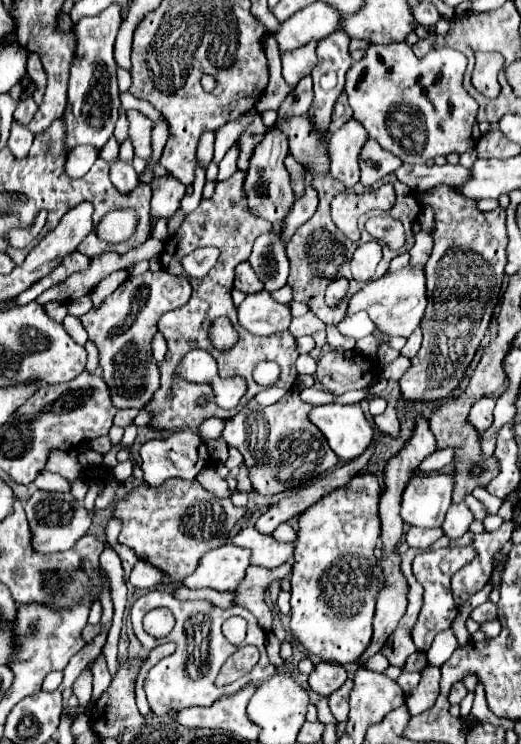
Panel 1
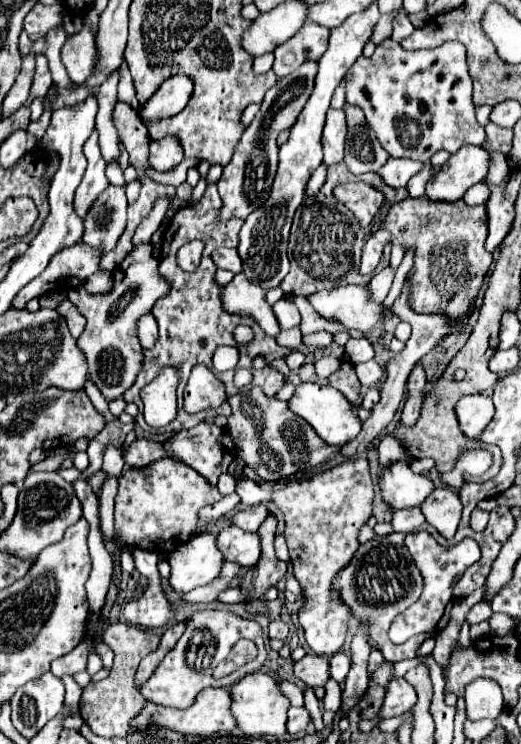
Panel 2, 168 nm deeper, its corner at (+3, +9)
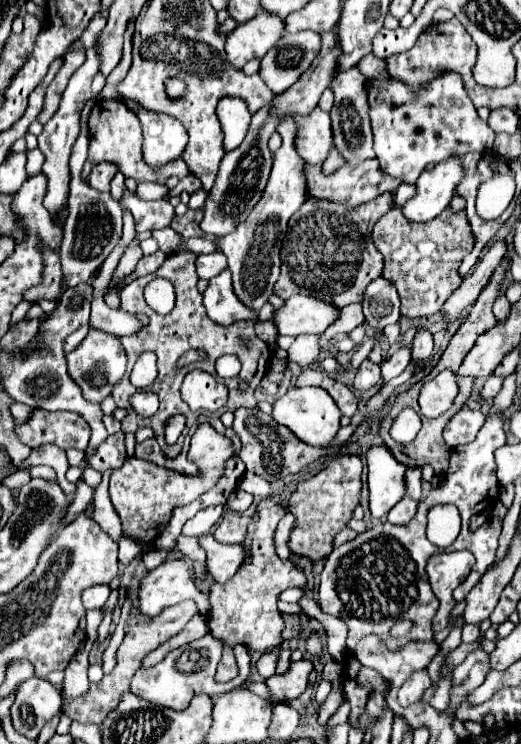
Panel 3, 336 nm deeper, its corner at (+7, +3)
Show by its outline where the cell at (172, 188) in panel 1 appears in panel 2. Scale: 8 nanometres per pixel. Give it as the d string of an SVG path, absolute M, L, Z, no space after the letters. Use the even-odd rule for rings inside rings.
M162 137L160 141L150 141L150 165L156 171L170 171L184 159L180 141L176 137Z

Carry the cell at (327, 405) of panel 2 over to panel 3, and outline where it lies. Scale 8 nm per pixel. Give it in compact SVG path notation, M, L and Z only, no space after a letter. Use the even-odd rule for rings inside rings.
M290 387L288 393L274 403L272 417L276 423L292 429L304 443L314 447L328 447L338 435L342 413L336 407L336 401L322 387Z

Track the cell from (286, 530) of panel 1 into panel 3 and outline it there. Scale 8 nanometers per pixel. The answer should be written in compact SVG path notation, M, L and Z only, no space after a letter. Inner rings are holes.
M262 499L258 503L256 513L252 515L252 523L248 525L248 535L244 541L248 559L230 581L210 587L212 611L208 617L208 629L212 631L212 635L226 639L228 643L214 677L218 683L230 681L238 675L232 643L244 643L248 649L260 653L270 651L282 643L280 633L284 629L284 623L282 623L282 615L278 613L278 595L288 587L302 587L306 583L304 573L298 567L294 567L290 561L282 561L274 551L272 535L282 517L284 517L284 509L282 505L278 505L278 501Z

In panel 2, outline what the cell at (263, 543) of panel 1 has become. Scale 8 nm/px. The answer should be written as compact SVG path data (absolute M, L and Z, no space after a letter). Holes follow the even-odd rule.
M226 525L218 533L216 545L220 545L220 553L224 553L226 561L238 563L244 569L256 565L256 561L260 559L260 539L258 539L258 535L242 531L242 529L232 527L232 525Z

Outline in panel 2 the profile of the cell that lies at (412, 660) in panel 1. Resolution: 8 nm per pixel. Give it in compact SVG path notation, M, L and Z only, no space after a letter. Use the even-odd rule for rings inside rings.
M394 679L386 687L386 699L380 711L384 717L404 715L404 705L416 705L416 691L412 685L408 685L408 681Z

